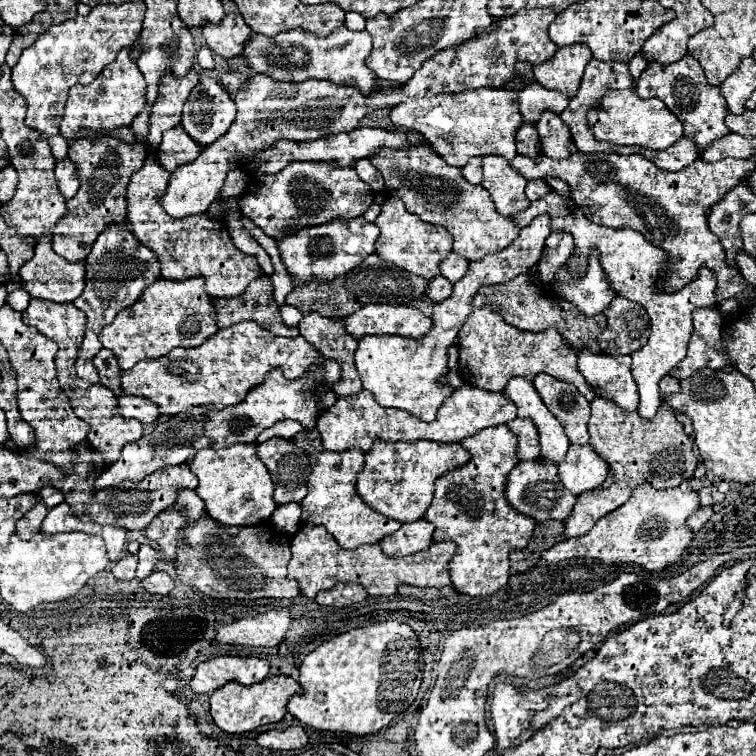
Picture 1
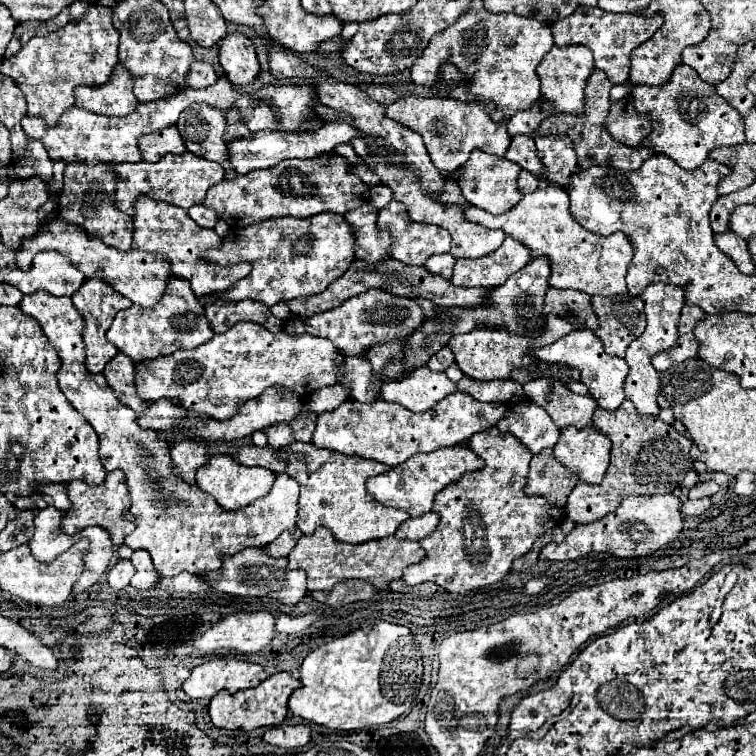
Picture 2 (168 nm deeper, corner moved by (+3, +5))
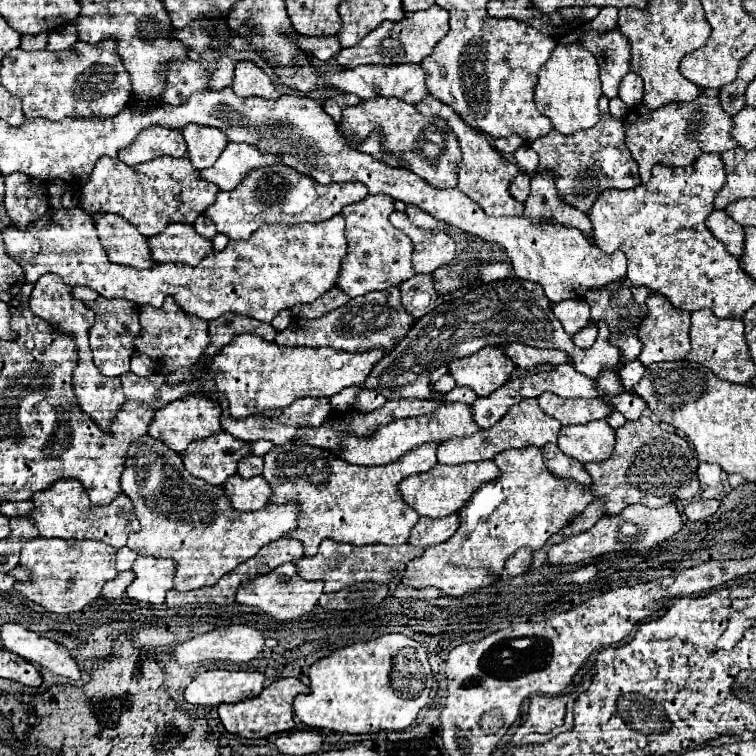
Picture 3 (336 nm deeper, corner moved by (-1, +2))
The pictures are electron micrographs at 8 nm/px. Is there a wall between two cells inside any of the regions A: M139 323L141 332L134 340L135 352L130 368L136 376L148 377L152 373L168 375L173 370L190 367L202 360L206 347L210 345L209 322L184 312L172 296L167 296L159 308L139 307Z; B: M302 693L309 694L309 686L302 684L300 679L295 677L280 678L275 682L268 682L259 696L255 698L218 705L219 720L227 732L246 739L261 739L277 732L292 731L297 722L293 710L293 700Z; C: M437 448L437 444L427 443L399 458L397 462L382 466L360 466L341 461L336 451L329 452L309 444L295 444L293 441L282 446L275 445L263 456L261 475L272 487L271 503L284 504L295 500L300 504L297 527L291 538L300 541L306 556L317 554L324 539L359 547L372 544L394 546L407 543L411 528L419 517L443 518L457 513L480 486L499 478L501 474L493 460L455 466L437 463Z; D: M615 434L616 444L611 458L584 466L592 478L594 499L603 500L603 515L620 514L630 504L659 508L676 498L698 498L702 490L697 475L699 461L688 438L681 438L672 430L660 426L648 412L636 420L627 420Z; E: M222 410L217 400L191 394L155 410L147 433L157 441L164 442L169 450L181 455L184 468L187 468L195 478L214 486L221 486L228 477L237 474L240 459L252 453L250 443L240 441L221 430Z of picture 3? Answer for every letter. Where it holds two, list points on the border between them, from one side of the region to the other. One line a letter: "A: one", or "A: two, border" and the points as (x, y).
A: two, border (135, 351), (143, 352), (149, 357), (155, 372)
B: one
C: two, border (437, 463), (425, 471), (408, 475), (396, 487), (399, 495), (419, 516)
D: one
E: two, border (221, 430), (205, 437), (197, 436), (187, 444), (181, 455)

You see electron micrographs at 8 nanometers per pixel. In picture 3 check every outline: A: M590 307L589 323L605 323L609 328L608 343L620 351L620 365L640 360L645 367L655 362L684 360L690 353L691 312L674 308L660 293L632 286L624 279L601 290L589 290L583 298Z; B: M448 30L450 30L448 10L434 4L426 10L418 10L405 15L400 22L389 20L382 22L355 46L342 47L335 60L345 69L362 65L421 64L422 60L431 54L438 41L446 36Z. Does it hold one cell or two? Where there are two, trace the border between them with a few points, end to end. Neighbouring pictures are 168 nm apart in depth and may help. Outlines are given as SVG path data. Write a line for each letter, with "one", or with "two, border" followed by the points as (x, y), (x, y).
A: two, border (651, 293), (646, 298), (647, 314), (635, 331), (641, 342), (638, 358)
B: one

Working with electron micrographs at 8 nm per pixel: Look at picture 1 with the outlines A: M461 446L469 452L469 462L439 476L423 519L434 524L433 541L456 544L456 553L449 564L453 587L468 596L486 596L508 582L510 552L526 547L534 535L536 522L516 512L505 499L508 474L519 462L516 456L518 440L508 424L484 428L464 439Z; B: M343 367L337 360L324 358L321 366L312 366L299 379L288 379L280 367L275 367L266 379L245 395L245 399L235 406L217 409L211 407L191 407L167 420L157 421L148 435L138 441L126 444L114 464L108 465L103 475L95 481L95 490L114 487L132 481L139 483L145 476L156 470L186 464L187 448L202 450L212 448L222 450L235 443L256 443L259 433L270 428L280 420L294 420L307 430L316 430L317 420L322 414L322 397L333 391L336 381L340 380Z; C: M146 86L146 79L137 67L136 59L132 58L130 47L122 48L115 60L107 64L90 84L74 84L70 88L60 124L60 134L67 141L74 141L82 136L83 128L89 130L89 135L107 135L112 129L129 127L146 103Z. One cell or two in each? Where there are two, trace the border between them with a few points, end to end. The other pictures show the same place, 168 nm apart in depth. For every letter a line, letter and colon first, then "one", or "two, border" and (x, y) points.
A: one
B: one
C: one

